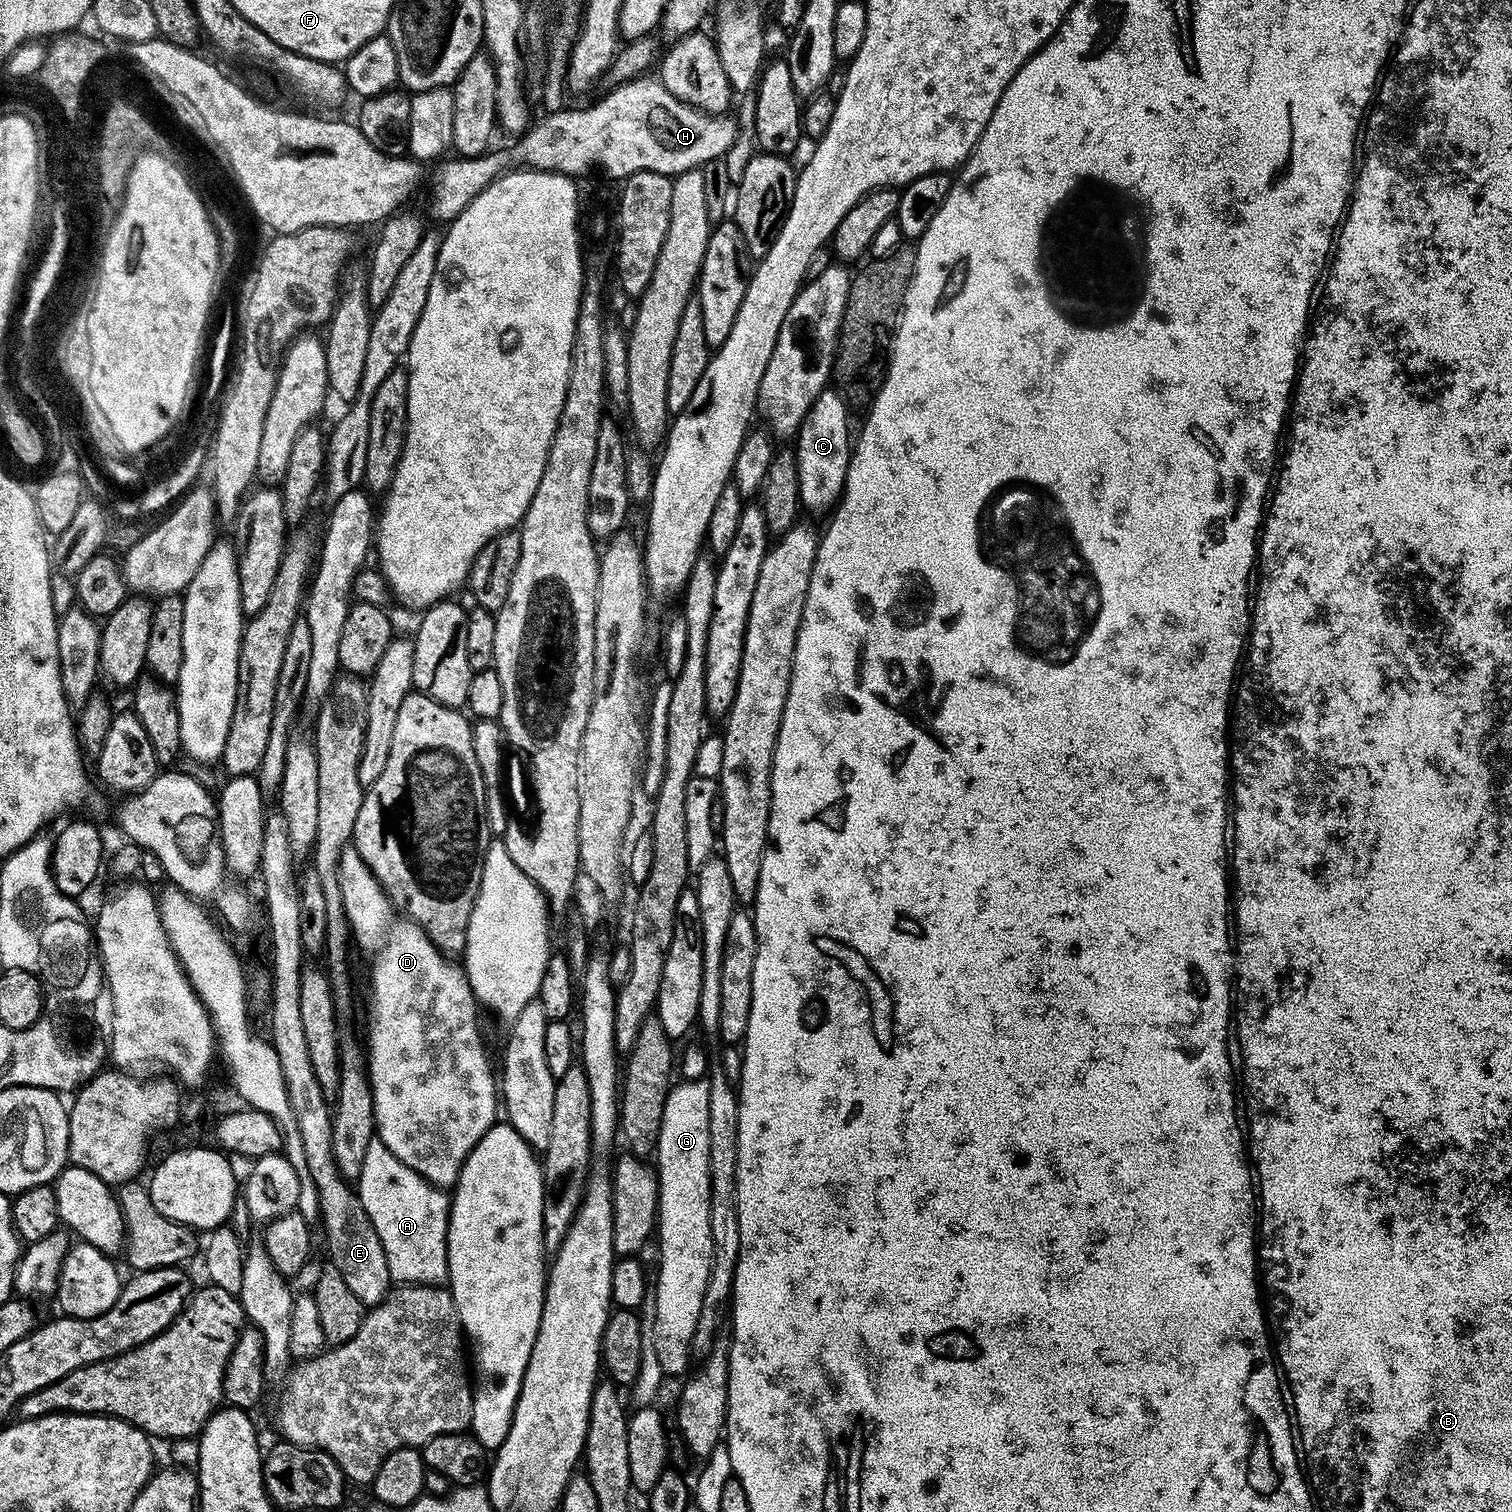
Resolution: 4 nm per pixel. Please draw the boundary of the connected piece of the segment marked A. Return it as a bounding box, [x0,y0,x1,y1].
[356,1137,451,1285]

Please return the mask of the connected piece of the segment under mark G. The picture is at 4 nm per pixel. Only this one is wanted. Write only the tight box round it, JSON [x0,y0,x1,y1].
[654,1079,712,1377]

